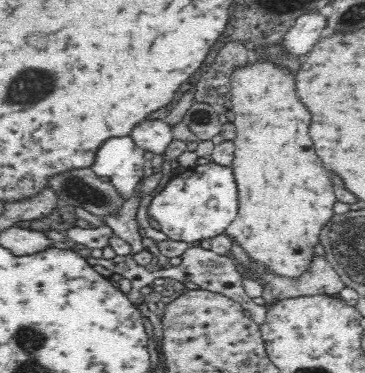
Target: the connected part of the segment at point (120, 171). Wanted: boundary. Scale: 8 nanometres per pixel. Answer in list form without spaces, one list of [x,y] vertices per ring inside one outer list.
[[[129,136],[112,137],[98,147],[89,168],[98,177],[108,177],[114,191],[126,201],[144,179],[144,149]]]

